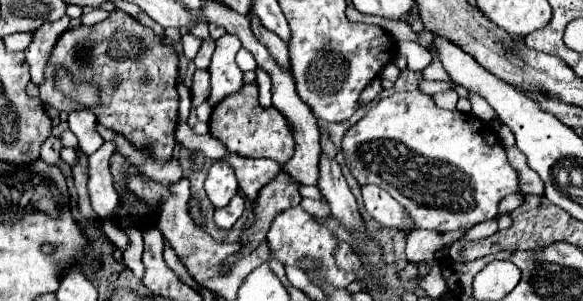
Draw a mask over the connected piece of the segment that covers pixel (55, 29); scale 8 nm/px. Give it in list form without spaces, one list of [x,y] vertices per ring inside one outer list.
[[[63,16],[59,18],[57,22],[49,22],[41,28],[37,28],[33,32],[33,40],[31,44],[25,48],[25,60],[29,64],[29,70],[31,70],[31,80],[33,84],[41,84],[43,80],[43,70],[45,70],[45,64],[49,60],[49,54],[57,42],[57,38],[69,28],[69,16]]]

